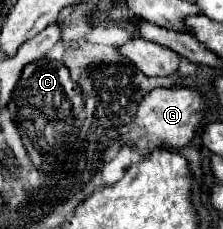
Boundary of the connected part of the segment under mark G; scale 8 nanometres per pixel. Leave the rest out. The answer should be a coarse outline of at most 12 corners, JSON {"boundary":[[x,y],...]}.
{"boundary":[[183,87],[153,89],[117,129],[141,157],[185,147],[205,99]]}

